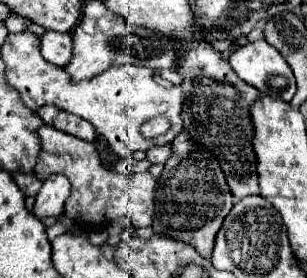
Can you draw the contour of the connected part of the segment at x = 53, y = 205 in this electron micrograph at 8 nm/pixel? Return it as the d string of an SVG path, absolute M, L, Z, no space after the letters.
M53 174L49 176L41 190L35 196L35 204L33 204L33 214L37 218L43 216L61 216L63 214L63 204L67 200L71 192L71 184L65 176L61 174Z

